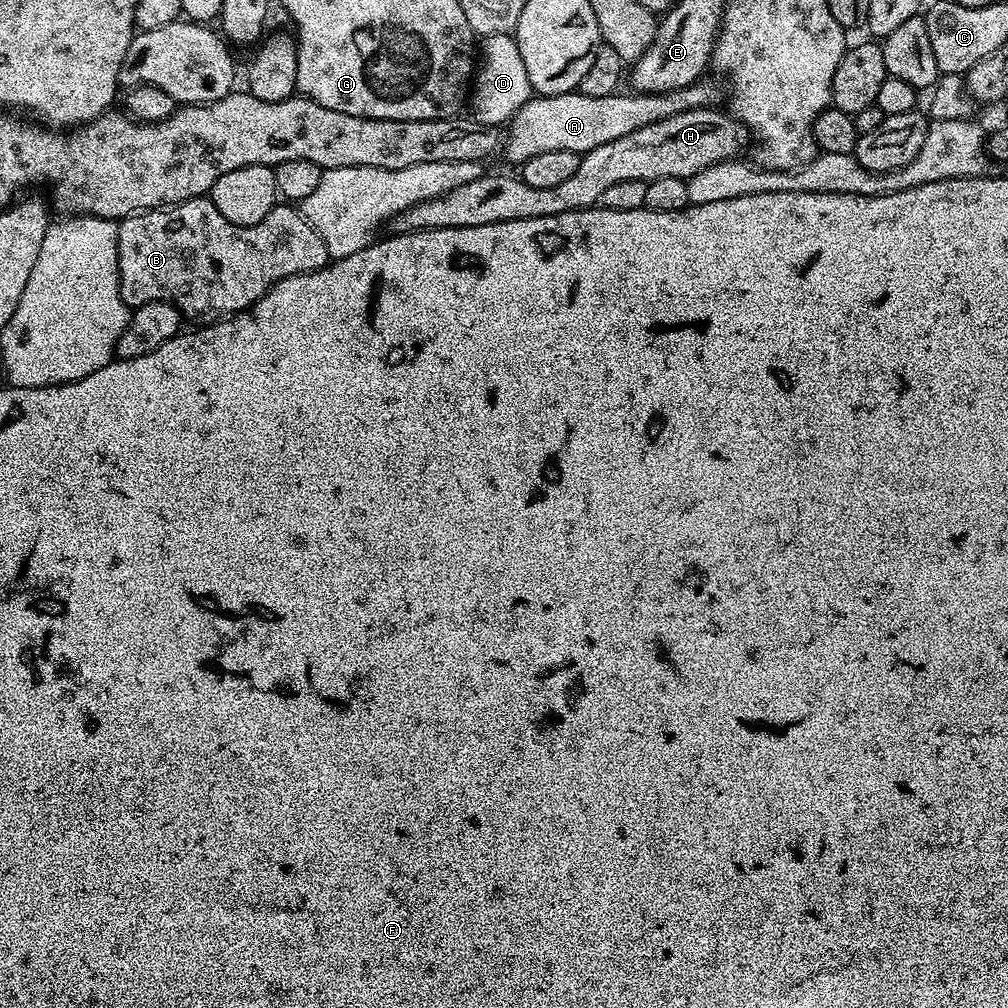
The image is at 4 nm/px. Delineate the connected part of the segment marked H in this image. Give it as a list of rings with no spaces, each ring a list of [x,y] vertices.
[[[715,107],[710,108],[695,108],[689,112],[683,112],[682,114],[674,114],[670,118],[666,118],[662,122],[654,122],[650,126],[642,126],[642,130],[634,130],[634,134],[626,134],[626,138],[614,138],[614,142],[606,142],[606,146],[594,146],[594,150],[583,153],[580,157],[580,165],[578,170],[574,170],[574,175],[571,178],[566,178],[566,182],[562,182],[559,186],[545,186],[542,190],[538,186],[530,186],[524,180],[512,176],[491,176],[491,174],[485,174],[474,178],[474,182],[466,182],[462,186],[454,186],[454,190],[450,190],[446,194],[442,194],[438,198],[430,198],[426,202],[418,202],[414,206],[410,206],[404,212],[398,213],[392,217],[390,221],[390,228],[393,233],[399,234],[401,232],[425,232],[427,228],[465,228],[466,226],[490,226],[494,222],[514,222],[515,220],[521,220],[522,218],[546,218],[550,214],[562,214],[563,212],[569,212],[570,210],[578,210],[579,208],[591,208],[599,205],[600,195],[602,190],[606,190],[606,186],[614,186],[614,182],[626,182],[627,180],[646,180],[650,181],[654,178],[682,178],[688,181],[694,174],[698,174],[698,170],[706,170],[706,166],[714,166],[718,162],[723,160],[730,160],[741,155],[740,152],[747,144],[750,144],[750,133],[739,120],[736,120],[727,111],[721,110],[721,112]]]

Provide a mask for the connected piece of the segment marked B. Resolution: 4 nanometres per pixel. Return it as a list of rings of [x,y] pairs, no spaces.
[[[199,196],[181,204],[126,217],[119,221],[116,241],[122,302],[126,302],[129,309],[146,302],[170,302],[179,310],[181,317],[200,320],[196,322],[215,322],[235,316],[237,312],[246,312],[254,302],[258,302],[258,298],[282,282],[282,278],[313,272],[330,263],[326,242],[322,242],[318,230],[306,222],[299,207],[288,202],[277,203],[262,222],[243,228],[234,226],[234,222],[226,222],[226,218],[218,214],[218,206],[214,206],[211,198]]]

